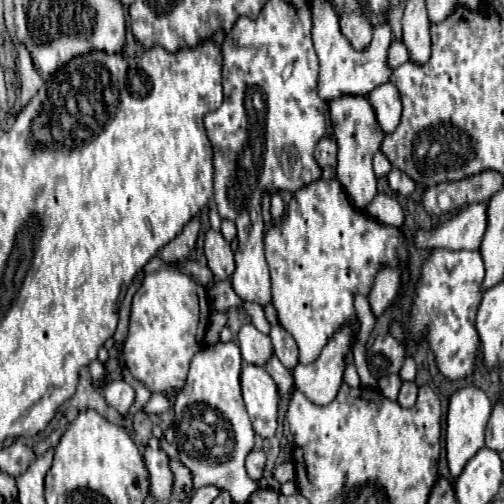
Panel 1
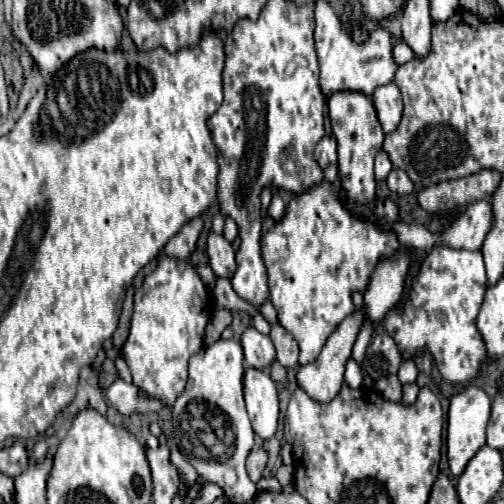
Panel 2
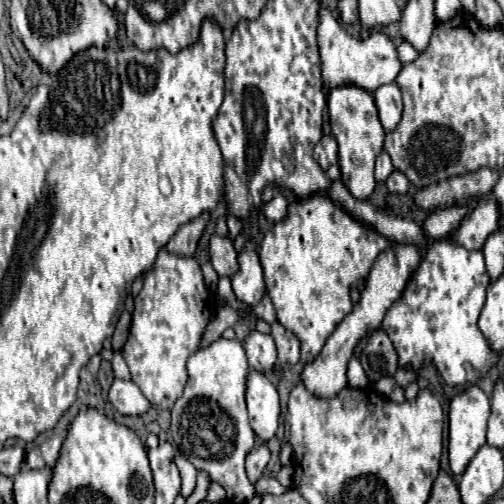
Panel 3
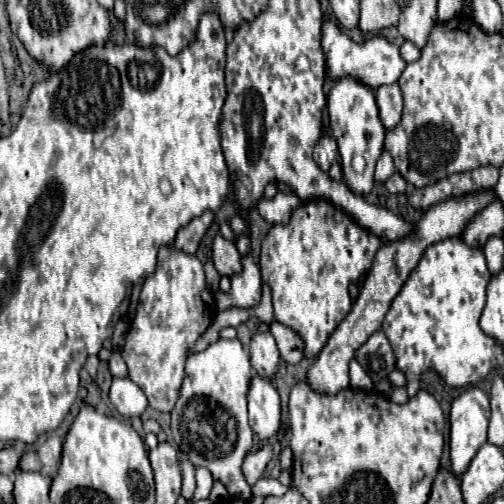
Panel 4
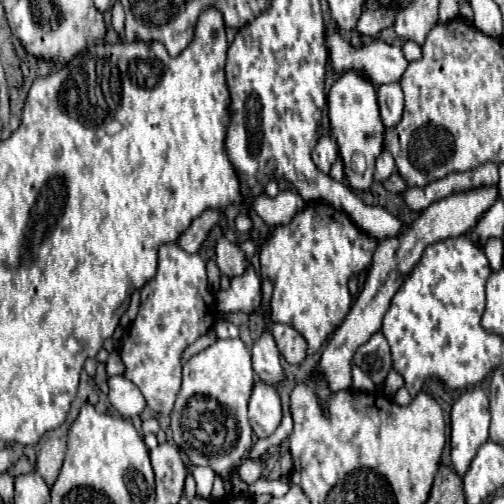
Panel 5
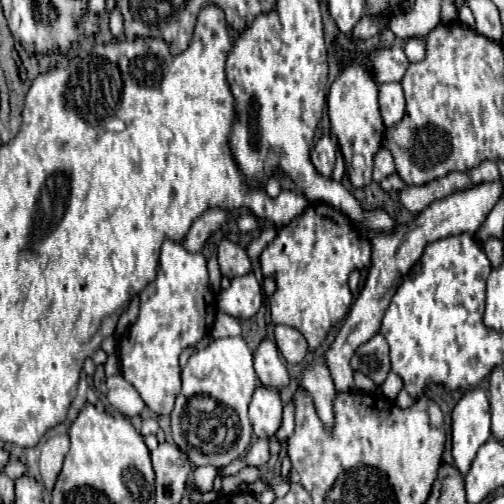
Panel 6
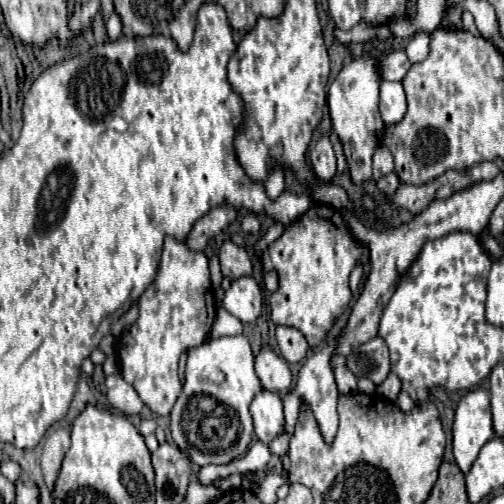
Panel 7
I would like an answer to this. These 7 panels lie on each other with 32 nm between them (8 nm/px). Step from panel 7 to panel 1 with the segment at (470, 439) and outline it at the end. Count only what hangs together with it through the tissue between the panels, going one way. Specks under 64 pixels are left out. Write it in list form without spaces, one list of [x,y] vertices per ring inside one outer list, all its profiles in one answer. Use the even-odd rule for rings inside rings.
[[[464,386],[452,394],[448,404],[448,414],[446,414],[446,458],[448,458],[450,474],[454,478],[458,478],[460,472],[464,470],[464,464],[480,448],[484,448],[484,430],[490,420],[490,412],[492,412],[492,404],[480,388]]]

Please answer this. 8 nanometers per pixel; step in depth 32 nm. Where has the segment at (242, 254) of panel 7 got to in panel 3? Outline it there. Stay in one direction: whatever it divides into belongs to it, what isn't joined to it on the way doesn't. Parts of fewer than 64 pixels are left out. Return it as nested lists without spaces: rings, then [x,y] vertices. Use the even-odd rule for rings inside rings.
[[[212,234],[210,238],[210,262],[218,276],[234,276],[238,272],[238,254],[232,242],[224,236]]]

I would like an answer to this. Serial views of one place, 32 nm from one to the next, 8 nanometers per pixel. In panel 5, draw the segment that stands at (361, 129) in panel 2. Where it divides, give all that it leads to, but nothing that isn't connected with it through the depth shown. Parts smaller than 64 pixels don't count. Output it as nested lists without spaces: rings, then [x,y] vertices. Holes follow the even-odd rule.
[[[346,72],[342,74],[334,86],[328,92],[328,116],[330,116],[330,128],[336,136],[338,150],[344,162],[344,176],[352,190],[366,192],[372,186],[372,174],[374,174],[374,162],[382,152],[384,142],[384,124],[380,120],[378,102],[376,102],[376,88],[362,78],[358,72]],[[358,158],[362,158],[362,166],[354,164]]]

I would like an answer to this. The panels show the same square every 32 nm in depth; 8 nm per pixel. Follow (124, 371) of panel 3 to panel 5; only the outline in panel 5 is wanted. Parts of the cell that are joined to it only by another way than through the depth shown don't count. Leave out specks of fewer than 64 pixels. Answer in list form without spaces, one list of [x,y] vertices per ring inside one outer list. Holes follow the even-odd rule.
[[[117,351],[110,353],[108,360],[106,361],[106,371],[108,376],[112,377],[121,374],[124,370],[124,364]]]

